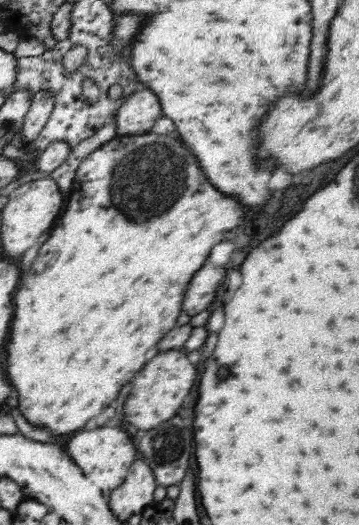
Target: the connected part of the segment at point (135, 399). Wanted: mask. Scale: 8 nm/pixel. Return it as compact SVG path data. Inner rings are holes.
M173 349L153 357L133 379L131 393L125 401L125 419L135 429L155 429L159 423L171 419L181 409L197 379L197 367L187 359L183 349Z

